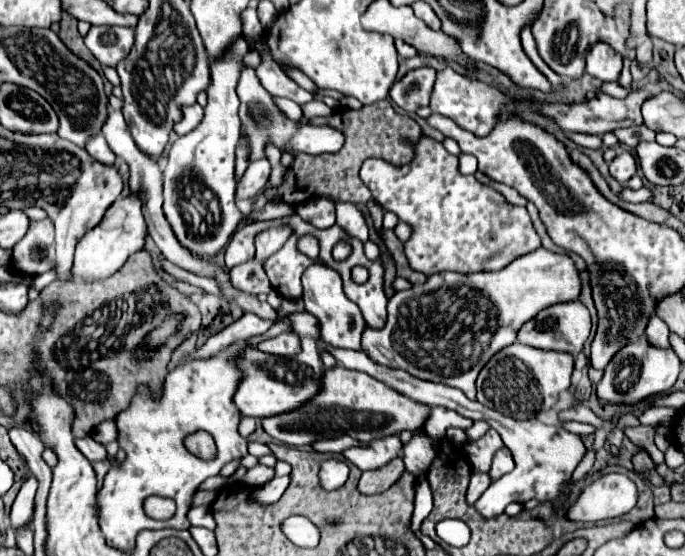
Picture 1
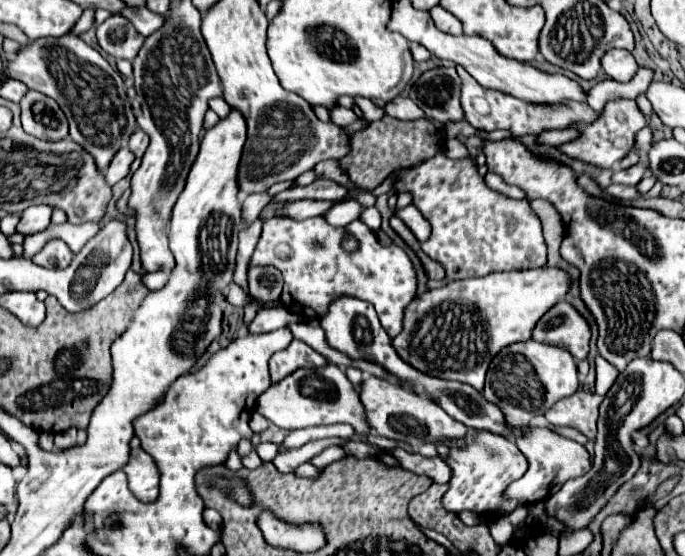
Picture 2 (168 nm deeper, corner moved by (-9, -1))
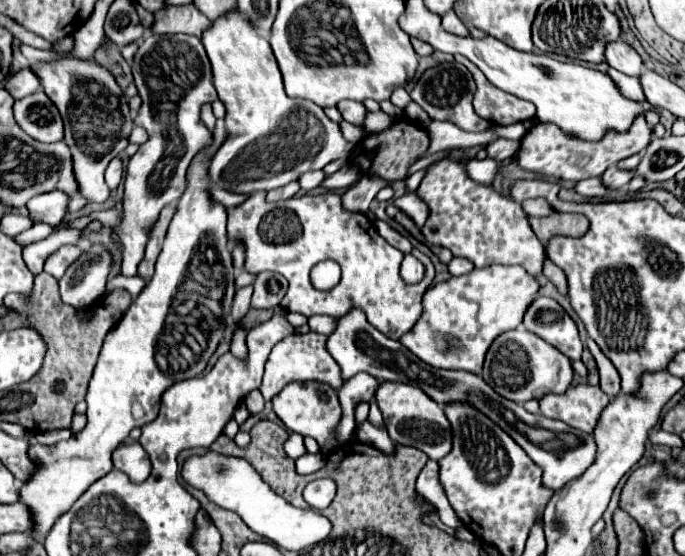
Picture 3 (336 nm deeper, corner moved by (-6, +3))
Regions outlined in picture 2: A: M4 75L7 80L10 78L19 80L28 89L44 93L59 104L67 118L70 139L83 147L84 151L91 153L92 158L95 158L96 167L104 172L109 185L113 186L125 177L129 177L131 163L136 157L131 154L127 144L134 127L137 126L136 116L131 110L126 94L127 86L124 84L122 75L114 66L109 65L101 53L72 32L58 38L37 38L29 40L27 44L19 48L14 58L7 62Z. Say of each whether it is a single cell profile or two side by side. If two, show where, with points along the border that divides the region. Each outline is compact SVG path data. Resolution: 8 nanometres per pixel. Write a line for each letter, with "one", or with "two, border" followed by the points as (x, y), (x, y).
A: two, border (126, 145), (122, 146), (110, 158), (104, 171)

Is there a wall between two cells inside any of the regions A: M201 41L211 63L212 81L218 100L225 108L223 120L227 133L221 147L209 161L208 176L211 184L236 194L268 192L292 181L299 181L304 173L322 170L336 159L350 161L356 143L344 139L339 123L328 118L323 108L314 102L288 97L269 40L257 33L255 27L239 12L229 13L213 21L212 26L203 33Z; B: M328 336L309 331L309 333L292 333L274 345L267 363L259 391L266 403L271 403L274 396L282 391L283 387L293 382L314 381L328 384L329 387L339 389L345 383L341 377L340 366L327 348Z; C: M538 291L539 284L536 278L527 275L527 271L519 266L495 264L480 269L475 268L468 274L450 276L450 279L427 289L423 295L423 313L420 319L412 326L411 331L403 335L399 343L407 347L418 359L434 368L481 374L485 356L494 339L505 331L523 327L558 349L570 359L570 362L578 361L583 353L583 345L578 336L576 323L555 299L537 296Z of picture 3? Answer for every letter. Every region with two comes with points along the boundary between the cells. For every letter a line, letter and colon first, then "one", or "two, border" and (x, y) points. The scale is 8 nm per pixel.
A: one
B: one
C: two, border (536, 295), (523, 313), (521, 326)

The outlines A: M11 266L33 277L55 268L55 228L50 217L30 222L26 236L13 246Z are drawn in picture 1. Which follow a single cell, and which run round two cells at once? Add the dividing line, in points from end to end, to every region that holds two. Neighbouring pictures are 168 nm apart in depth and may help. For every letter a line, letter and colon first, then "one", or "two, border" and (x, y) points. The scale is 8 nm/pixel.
A: one

